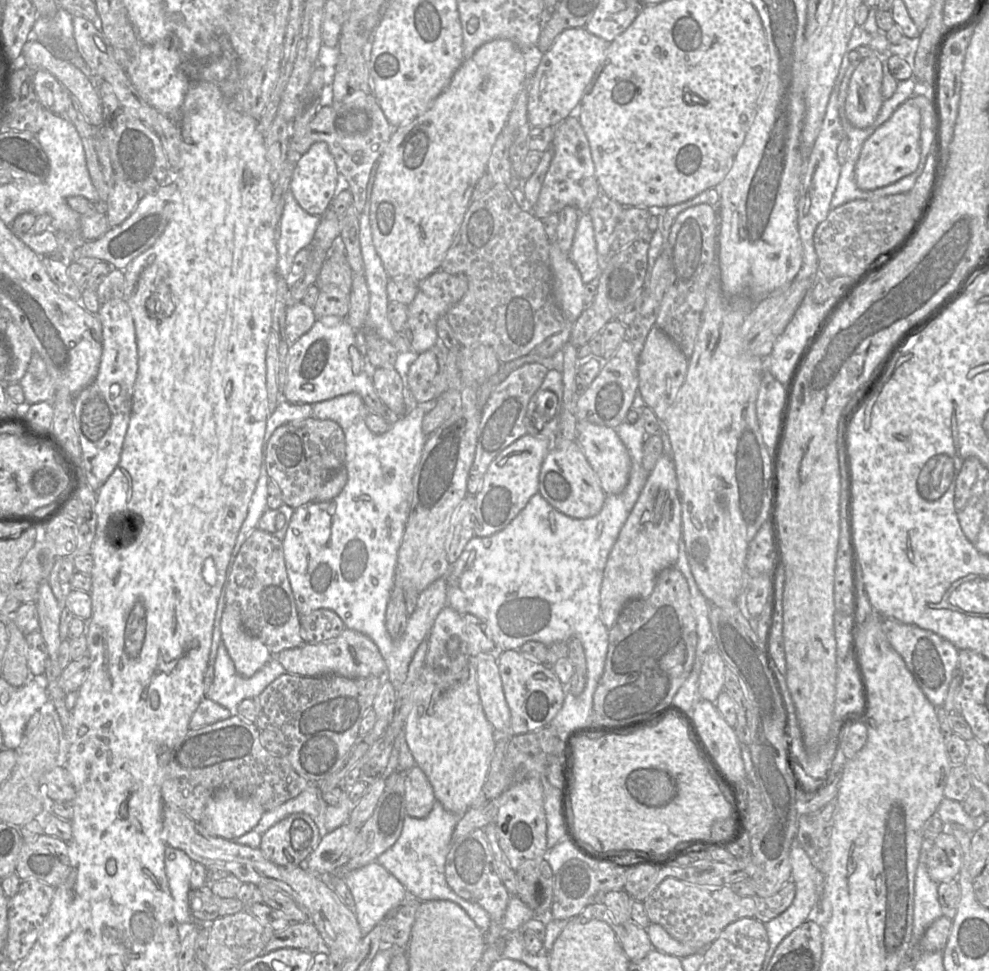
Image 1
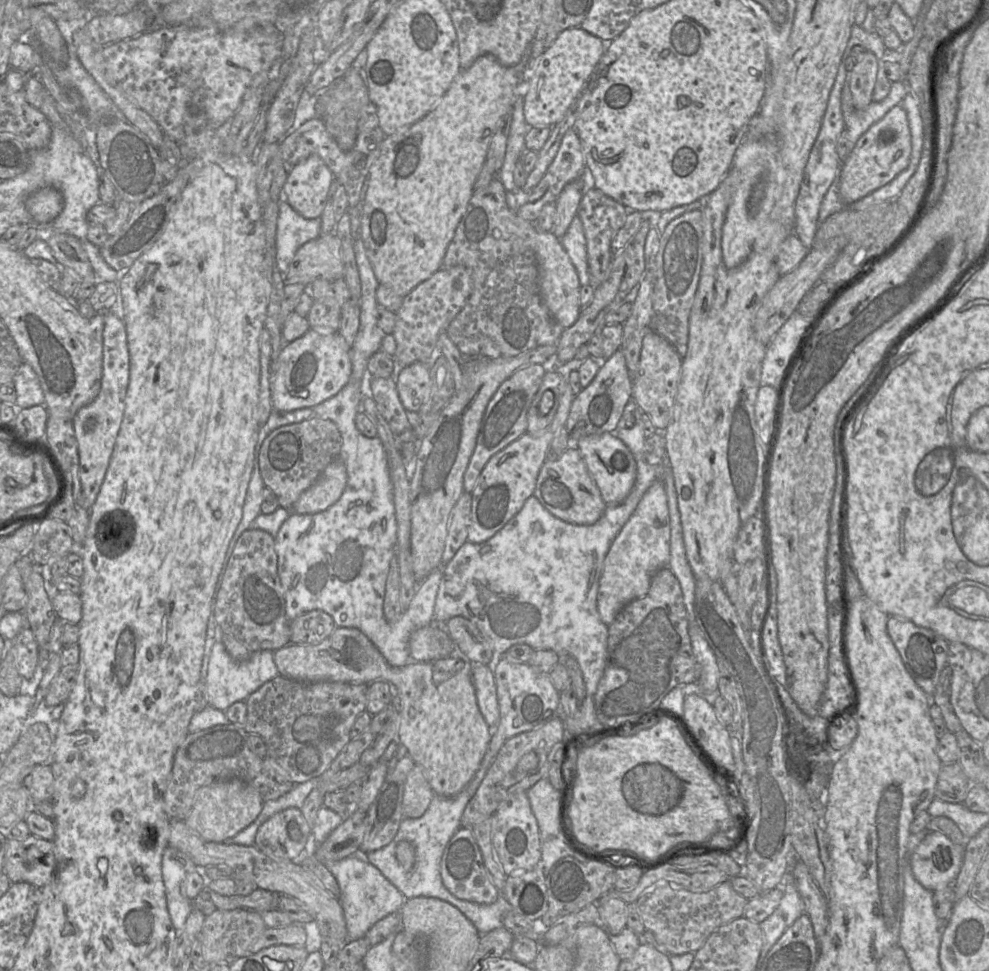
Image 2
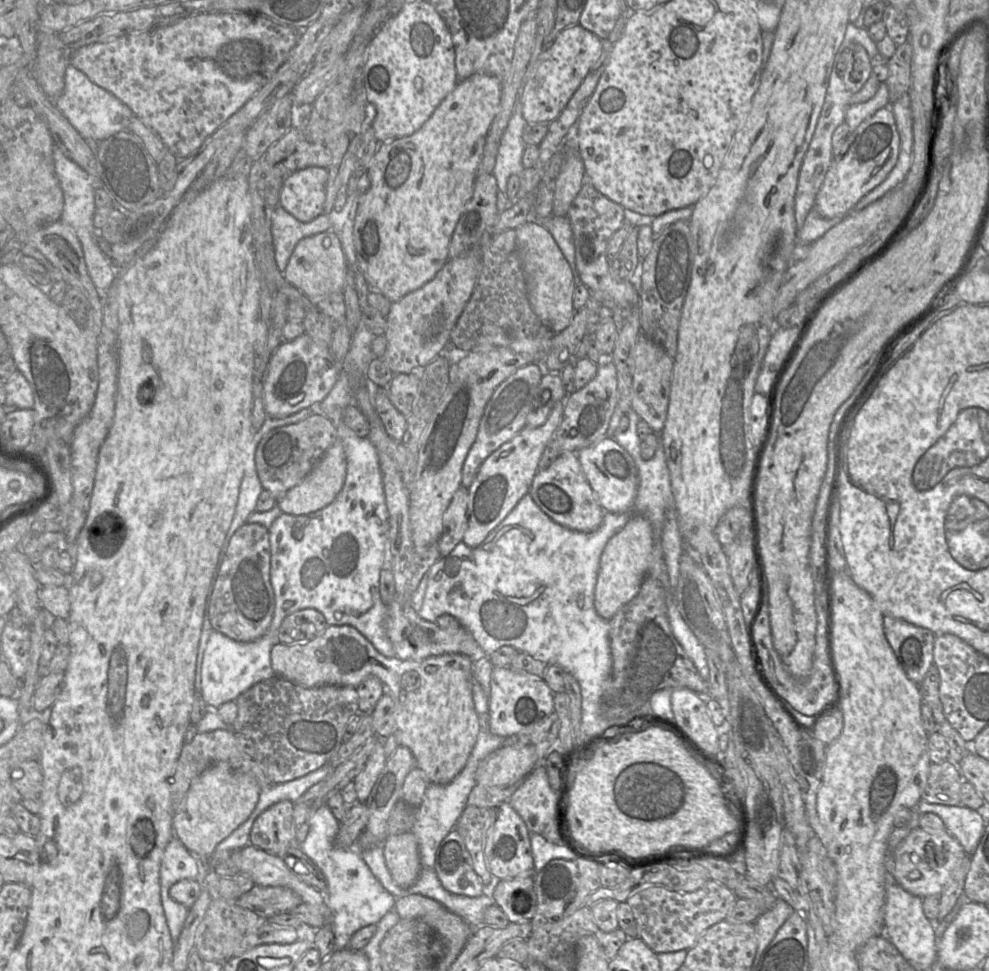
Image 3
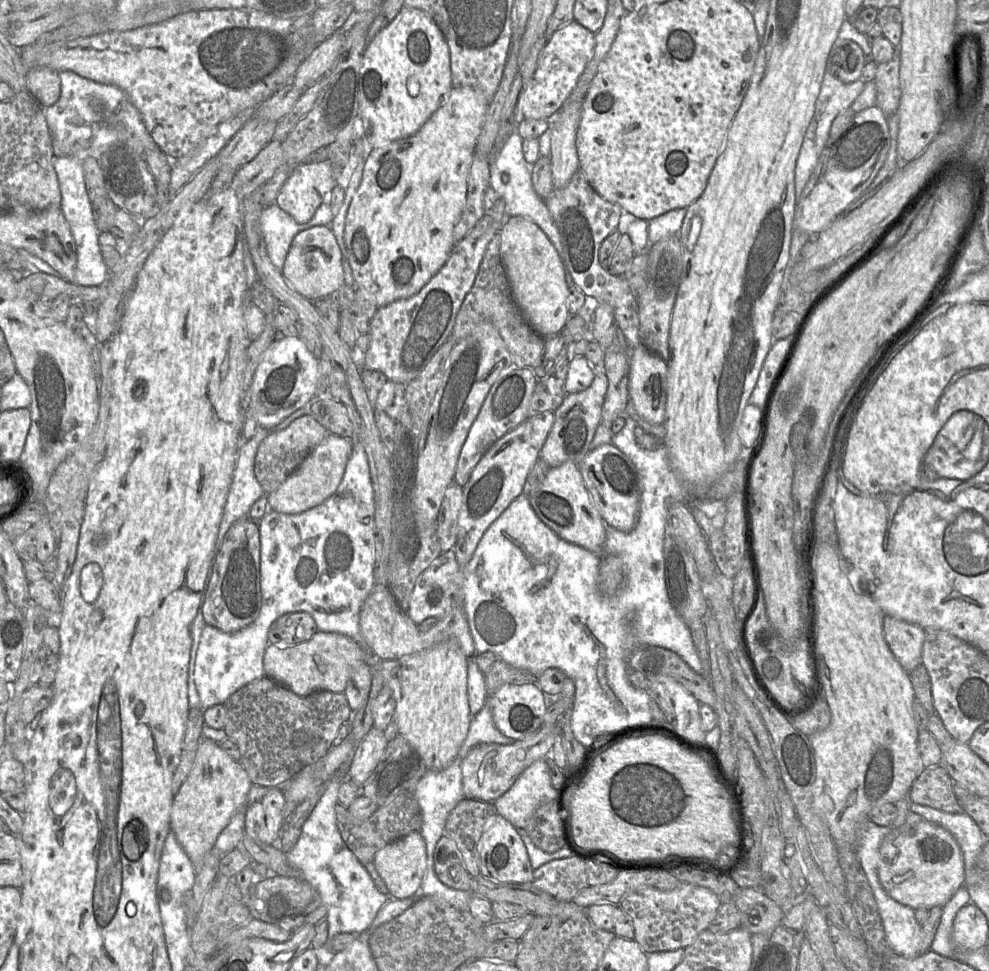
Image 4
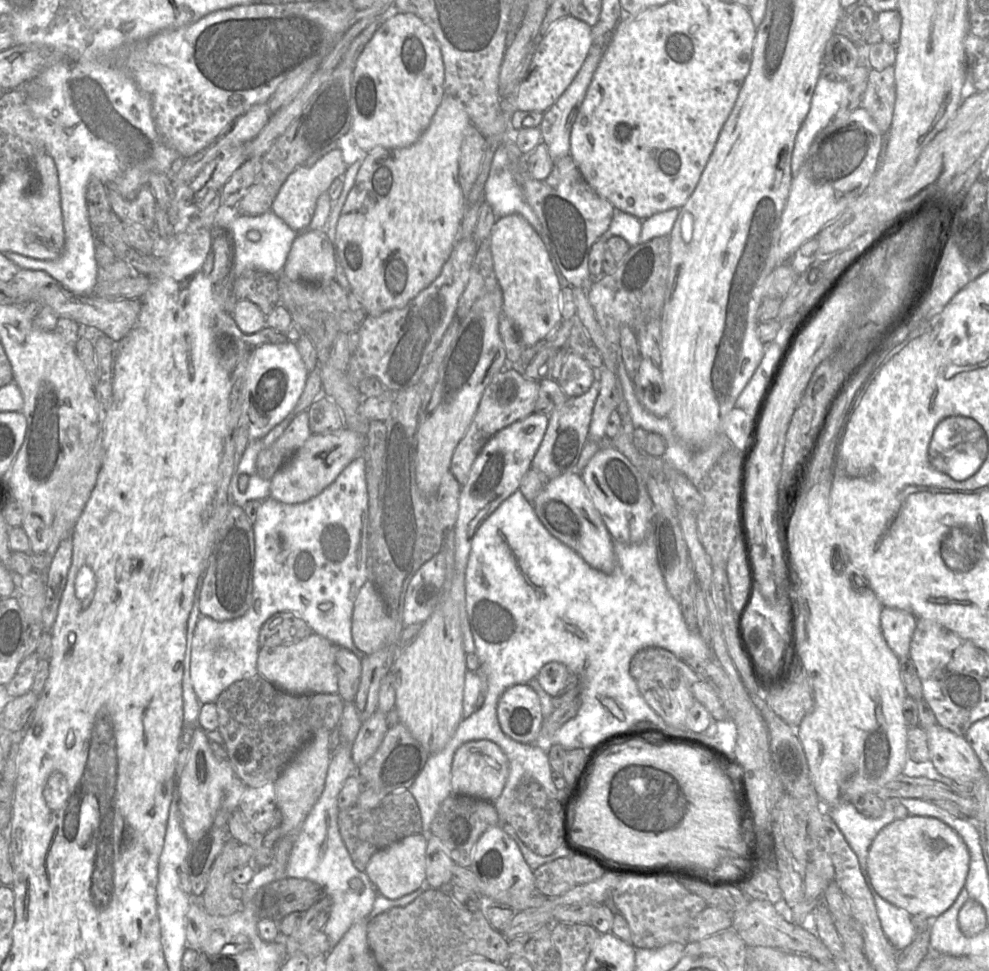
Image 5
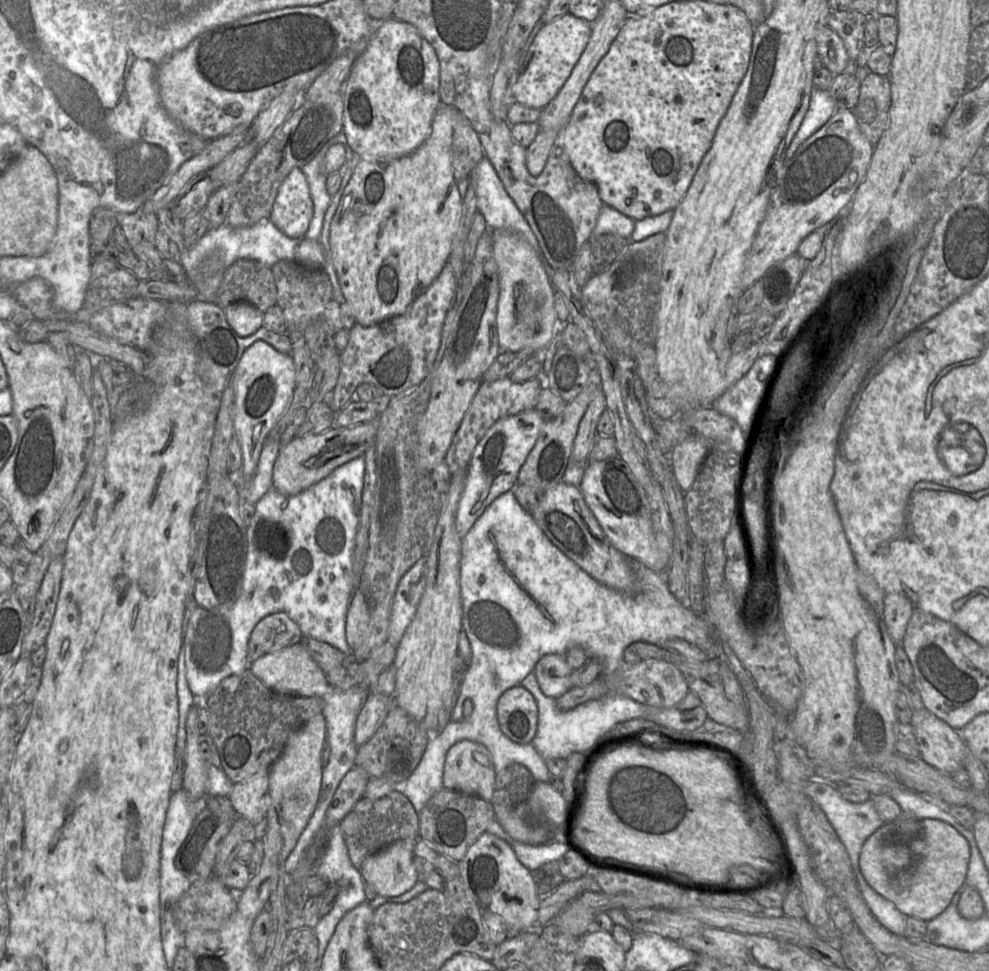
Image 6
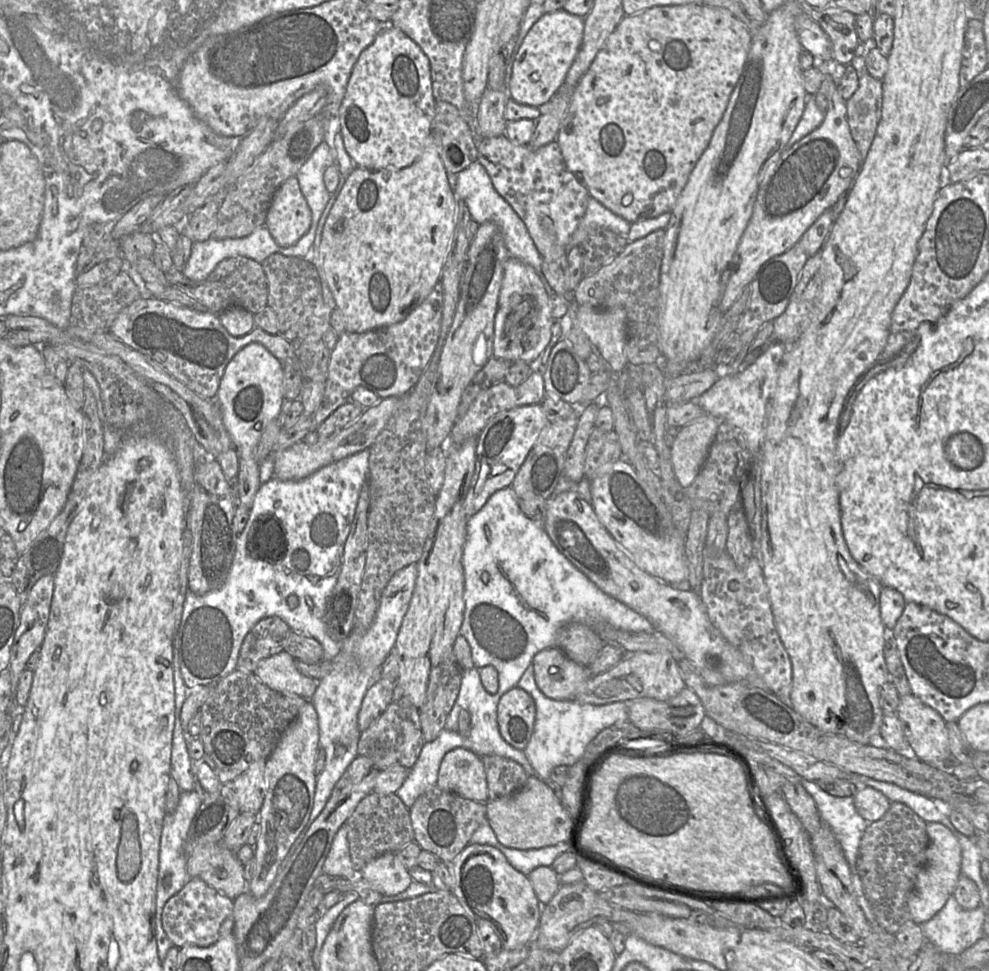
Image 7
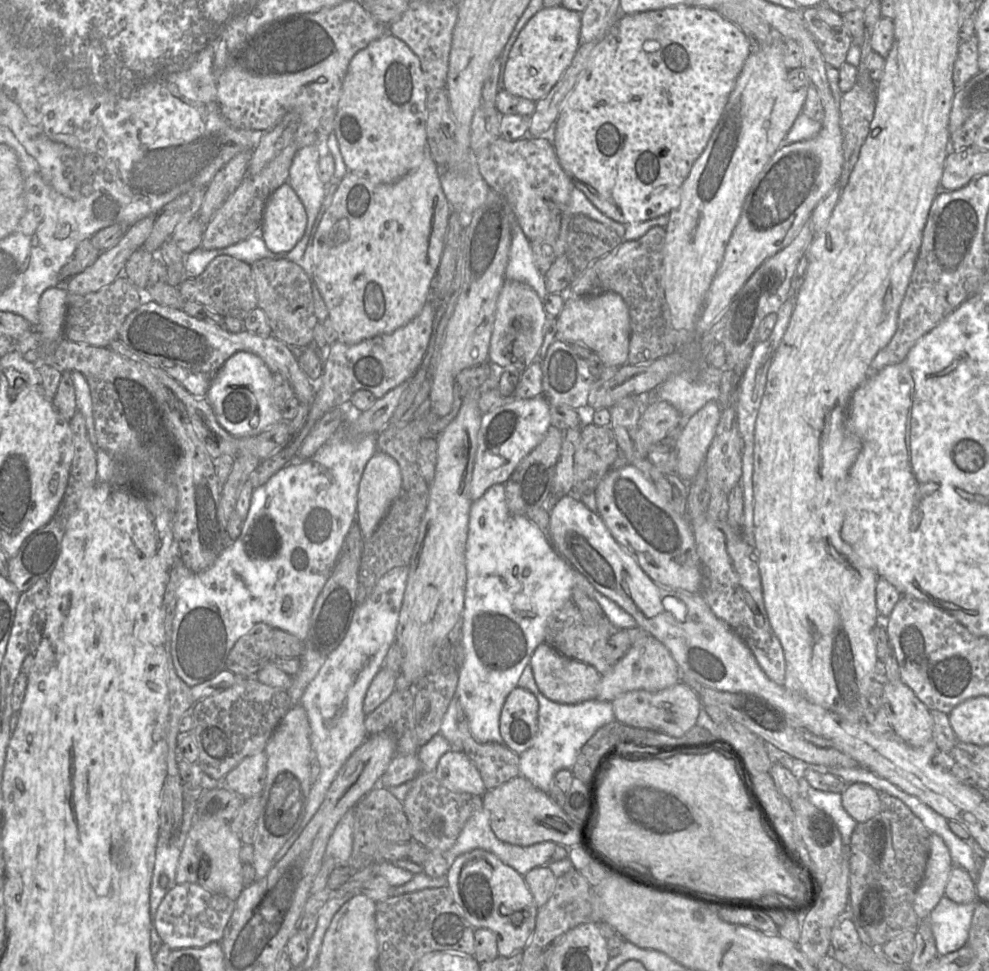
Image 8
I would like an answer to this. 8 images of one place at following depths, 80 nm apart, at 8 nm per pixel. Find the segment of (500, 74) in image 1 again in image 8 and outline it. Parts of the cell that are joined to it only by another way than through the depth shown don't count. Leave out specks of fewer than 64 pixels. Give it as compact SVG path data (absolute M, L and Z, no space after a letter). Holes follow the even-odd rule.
M428 143L427 151L428 157L425 157L416 168L390 184L372 181L353 172L348 172L340 181L330 205L322 216L313 242L311 282L316 283L321 293L328 309L328 316L331 324L337 332L337 340L344 344L353 345L368 338L392 333L415 318L420 313L427 300L430 299L432 280L436 275L445 246L451 206L443 192L439 179L438 167L430 155Z

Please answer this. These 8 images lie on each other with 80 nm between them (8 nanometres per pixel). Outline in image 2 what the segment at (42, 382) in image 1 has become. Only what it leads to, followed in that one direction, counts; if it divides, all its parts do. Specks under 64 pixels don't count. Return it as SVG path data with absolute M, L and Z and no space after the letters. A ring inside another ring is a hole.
M22 363L12 382L16 391L16 406L27 409L45 404L38 377L30 365Z

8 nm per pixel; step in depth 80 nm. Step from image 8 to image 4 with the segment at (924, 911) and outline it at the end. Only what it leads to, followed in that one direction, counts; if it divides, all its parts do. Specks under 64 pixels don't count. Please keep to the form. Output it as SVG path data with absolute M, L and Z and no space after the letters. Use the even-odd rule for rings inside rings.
M921 821L916 827L903 824L885 836L879 847L878 877L886 893L901 904L917 908L943 907L965 882L965 864L961 848L955 837L945 828Z

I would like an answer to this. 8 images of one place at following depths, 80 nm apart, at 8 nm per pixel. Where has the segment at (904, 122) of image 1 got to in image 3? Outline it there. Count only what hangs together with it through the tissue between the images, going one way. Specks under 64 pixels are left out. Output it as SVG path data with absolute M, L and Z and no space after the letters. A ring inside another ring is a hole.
M890 102L865 119L853 131L853 140L847 151L834 157L813 208L826 218L846 214L865 194L888 176L897 162L899 150L900 136Z

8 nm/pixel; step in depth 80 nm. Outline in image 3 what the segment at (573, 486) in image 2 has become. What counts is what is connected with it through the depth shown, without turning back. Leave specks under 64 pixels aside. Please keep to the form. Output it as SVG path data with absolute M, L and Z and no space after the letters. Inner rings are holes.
M562 452L547 469L537 472L528 494L547 516L565 528L590 533L597 530L603 522L605 511L593 492L575 452Z

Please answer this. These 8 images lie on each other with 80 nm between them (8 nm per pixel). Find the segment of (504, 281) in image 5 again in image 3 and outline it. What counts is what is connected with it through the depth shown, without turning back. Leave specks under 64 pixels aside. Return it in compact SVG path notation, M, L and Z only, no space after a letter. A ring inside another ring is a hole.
M526 222L516 229L516 245L528 286L529 303L540 321L555 334L565 330L577 311L573 307L576 287L571 267L551 233L543 226Z

